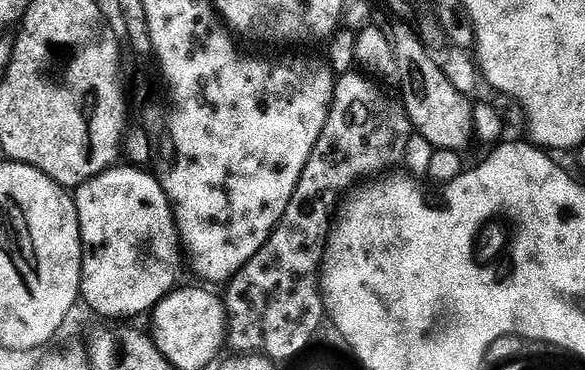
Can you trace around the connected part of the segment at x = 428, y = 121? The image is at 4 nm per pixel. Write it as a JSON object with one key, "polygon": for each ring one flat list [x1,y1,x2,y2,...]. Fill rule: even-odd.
{"polygon":[[391,23,385,27,388,42,393,49,393,57,399,62,399,74,397,82,403,86,403,96,401,102,407,111,407,116,411,119,412,128,424,139,431,143,432,148,455,150,460,153,467,153,471,147,471,137,475,132,475,116,473,114,473,103,466,94,463,94,451,83,449,77,440,69,435,55,429,50,428,44,420,36,420,32,414,27,411,28,407,23]]}

